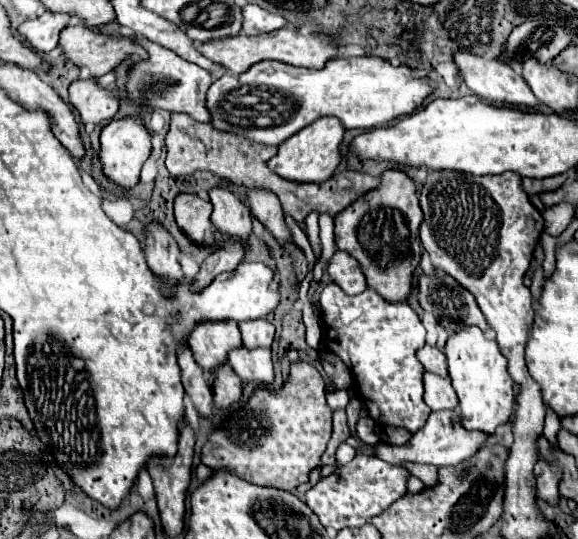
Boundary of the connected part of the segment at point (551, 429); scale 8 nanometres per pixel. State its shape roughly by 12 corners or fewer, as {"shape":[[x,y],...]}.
{"shape":[[546,411],[544,437],[558,449],[556,435],[560,431],[560,419],[554,411]]}

